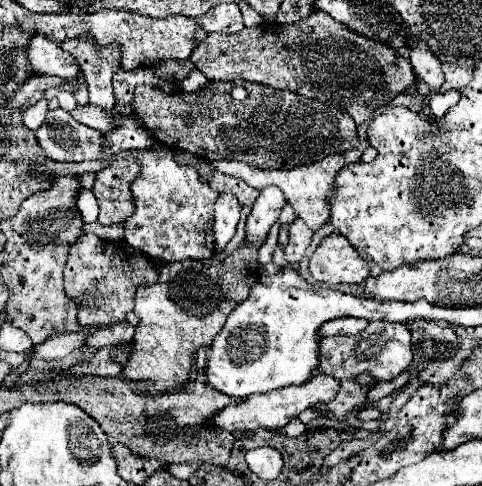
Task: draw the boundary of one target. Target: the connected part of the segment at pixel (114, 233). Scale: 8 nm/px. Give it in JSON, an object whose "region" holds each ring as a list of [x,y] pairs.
{"region":[[[93,222],[93,224],[85,224],[83,226],[83,232],[93,232],[97,234],[101,240],[123,240],[123,226],[121,224],[113,224],[113,226],[103,226],[99,222]]]}

